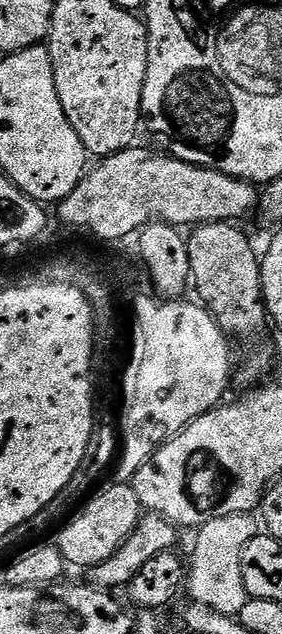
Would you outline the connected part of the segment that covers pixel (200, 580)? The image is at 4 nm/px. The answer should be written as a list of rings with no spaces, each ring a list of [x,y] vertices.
[[[252,514],[218,517],[199,527],[186,580],[187,589],[190,588],[190,598],[204,607],[222,612],[223,615],[239,615],[248,599],[245,584],[242,582],[242,548],[259,532],[259,521]]]

